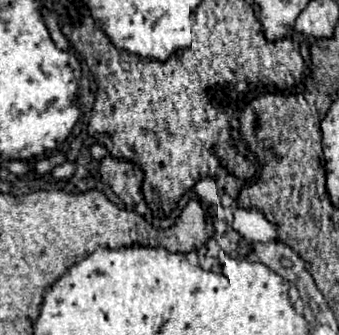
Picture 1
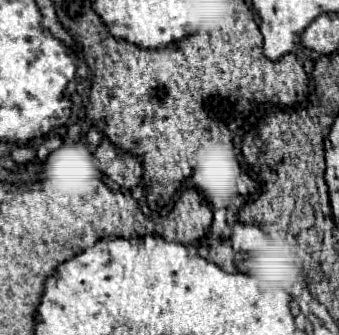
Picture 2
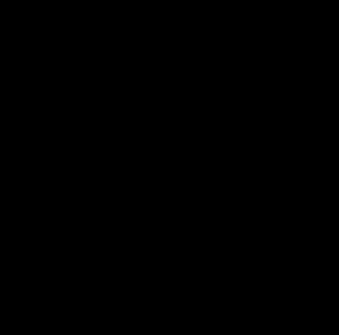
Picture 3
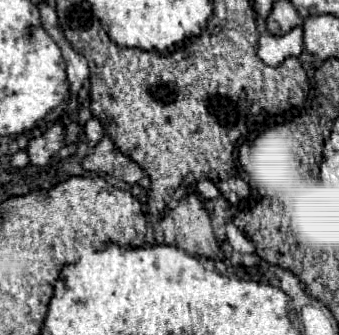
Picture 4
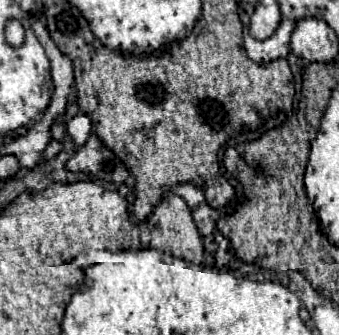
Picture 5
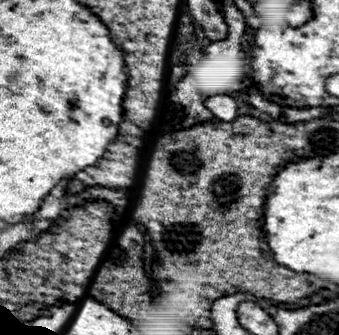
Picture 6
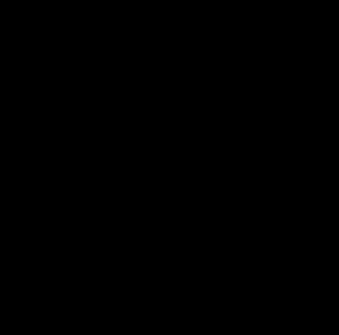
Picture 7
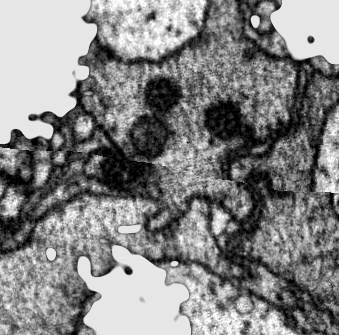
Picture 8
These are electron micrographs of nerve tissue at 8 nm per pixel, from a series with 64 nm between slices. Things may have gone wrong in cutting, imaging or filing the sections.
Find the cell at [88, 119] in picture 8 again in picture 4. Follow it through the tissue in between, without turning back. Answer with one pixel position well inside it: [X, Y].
[93, 128]

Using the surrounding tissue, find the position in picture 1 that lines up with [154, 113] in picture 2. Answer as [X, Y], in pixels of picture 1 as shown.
[157, 127]

